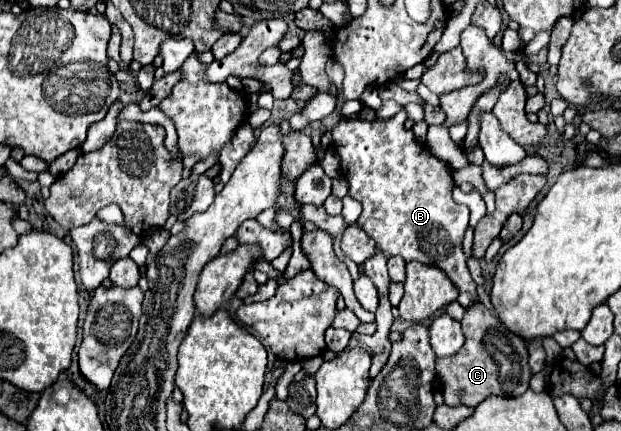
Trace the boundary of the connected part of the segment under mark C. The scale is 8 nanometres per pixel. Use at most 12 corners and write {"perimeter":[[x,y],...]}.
{"perimeter":[[482,302],[466,308],[466,342],[436,360],[444,404],[474,408],[520,396],[526,342]]}

